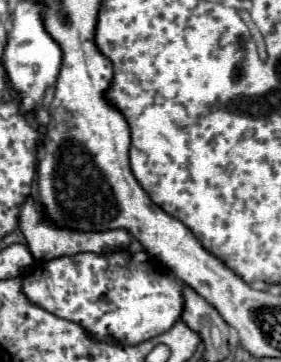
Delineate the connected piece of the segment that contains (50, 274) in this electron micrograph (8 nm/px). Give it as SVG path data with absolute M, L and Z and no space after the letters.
M147 252L61 256L43 264L43 278L23 278L27 298L47 312L81 324L95 340L141 344L181 320L183 284L151 264Z

